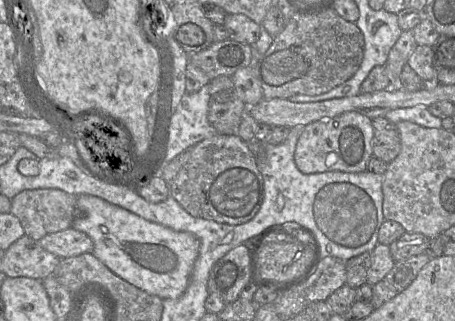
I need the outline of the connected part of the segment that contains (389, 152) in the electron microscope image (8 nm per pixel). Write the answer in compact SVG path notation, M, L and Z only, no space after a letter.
M385 117L372 120L374 128L373 156L389 164L401 150L401 141L396 124Z

